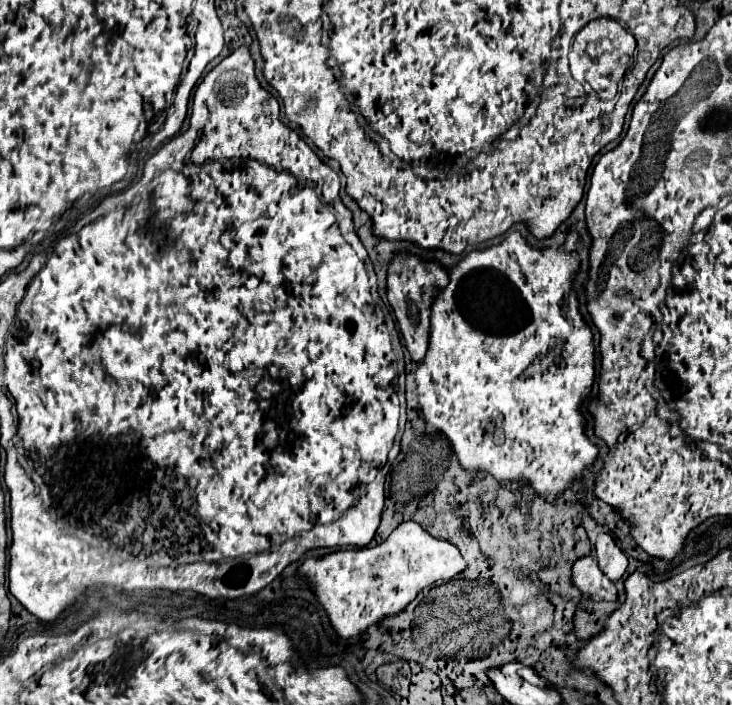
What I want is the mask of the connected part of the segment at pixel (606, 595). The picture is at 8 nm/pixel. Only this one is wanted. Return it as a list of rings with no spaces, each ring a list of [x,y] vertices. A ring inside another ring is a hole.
[[[582,557],[572,567],[572,581],[574,585],[584,591],[592,599],[604,599],[604,601],[616,601],[618,589],[616,583],[610,581],[598,567],[596,557]]]

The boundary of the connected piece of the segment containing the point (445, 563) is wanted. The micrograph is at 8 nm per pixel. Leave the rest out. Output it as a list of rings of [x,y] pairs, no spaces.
[[[406,521],[376,547],[336,551],[322,559],[306,559],[300,573],[308,579],[310,589],[328,611],[338,635],[348,639],[360,635],[382,617],[402,611],[422,587],[436,583],[436,579],[456,579],[464,569],[466,561],[456,545],[432,537],[414,521]]]

